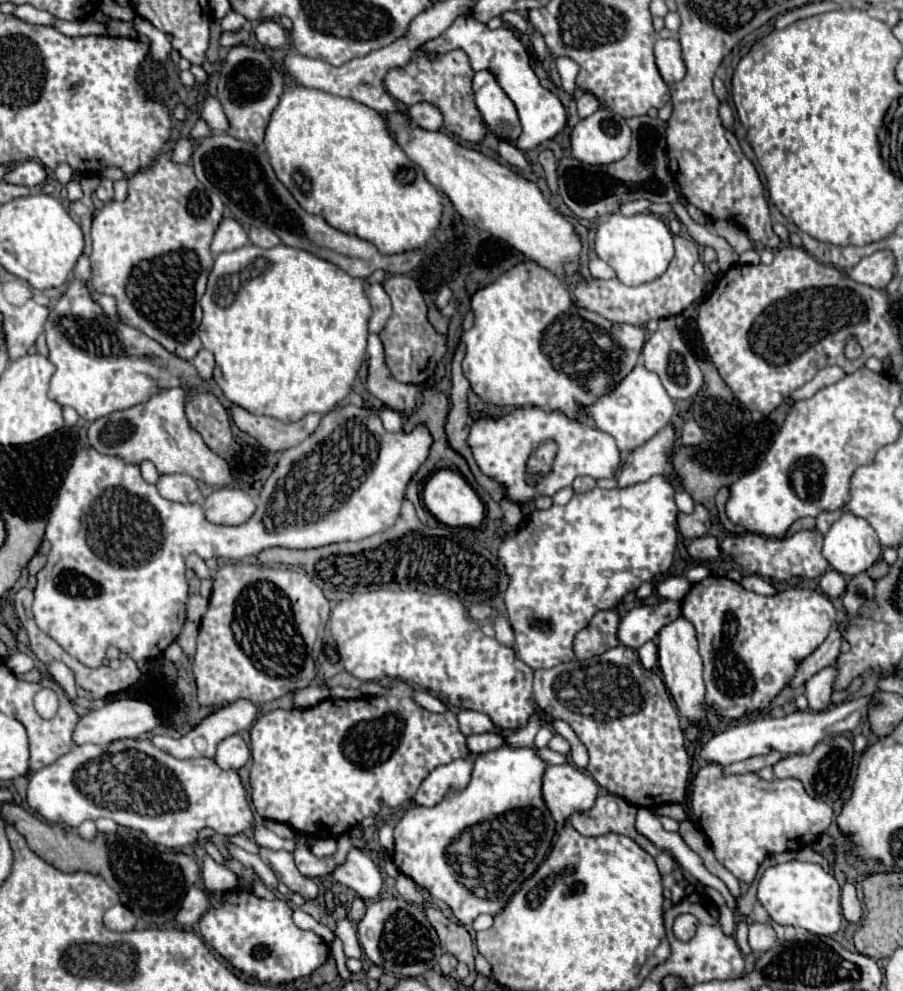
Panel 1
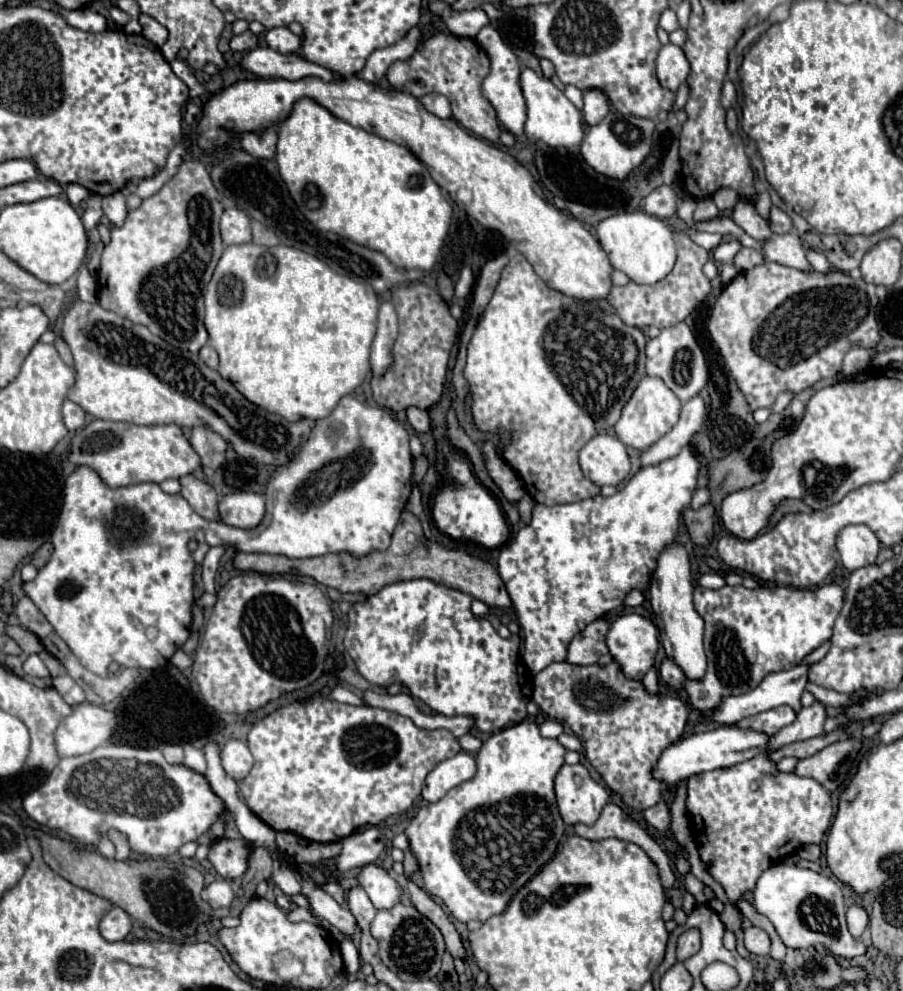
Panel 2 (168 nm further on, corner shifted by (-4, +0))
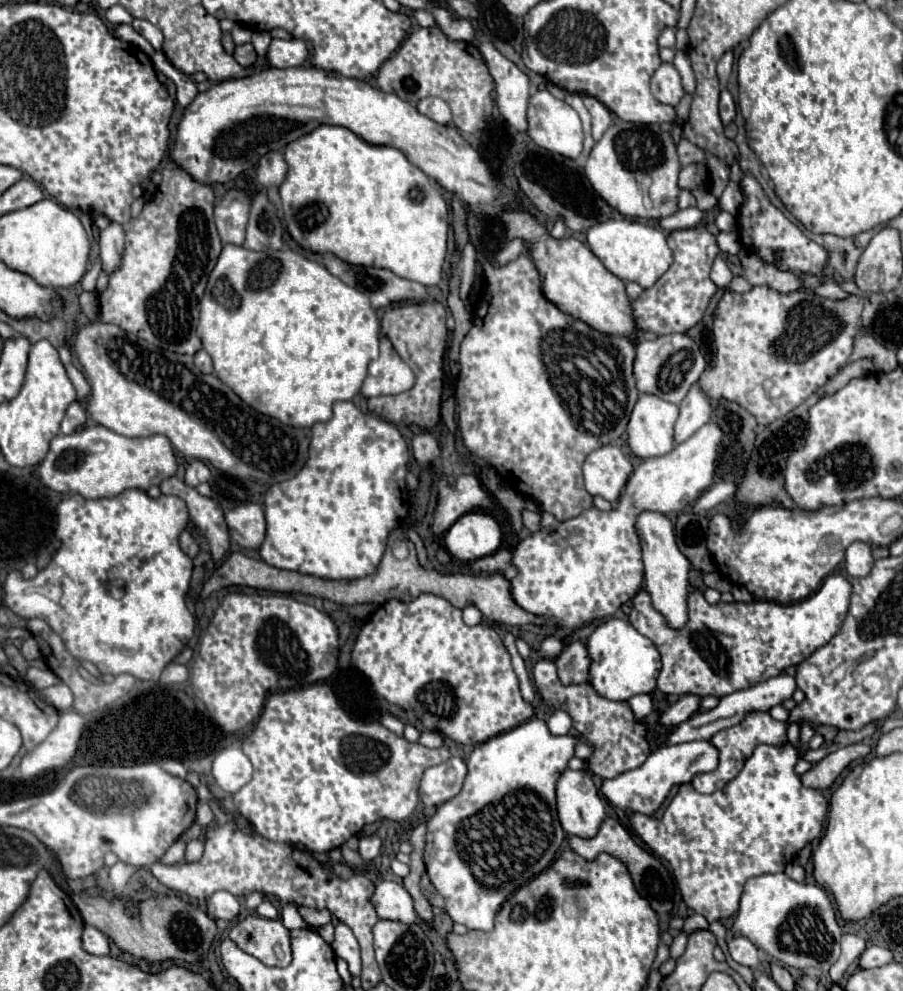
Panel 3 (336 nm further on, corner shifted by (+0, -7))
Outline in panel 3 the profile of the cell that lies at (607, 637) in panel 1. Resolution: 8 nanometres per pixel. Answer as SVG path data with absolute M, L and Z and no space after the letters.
M572 641L556 659L558 677L564 685L586 683L590 679L590 655L586 653L584 641Z

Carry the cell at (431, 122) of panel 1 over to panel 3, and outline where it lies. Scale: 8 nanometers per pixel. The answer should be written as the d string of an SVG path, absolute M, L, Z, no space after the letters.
M426 97L418 103L418 111L422 115L426 115L428 119L440 123L440 125L448 125L452 121L450 115L450 107L446 105L446 101L442 101L440 97Z

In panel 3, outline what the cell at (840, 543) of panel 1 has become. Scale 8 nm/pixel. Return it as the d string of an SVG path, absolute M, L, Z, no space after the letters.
M856 541L846 549L844 565L846 565L846 573L850 577L866 577L872 569L872 563L874 563L874 559L872 559L868 543Z

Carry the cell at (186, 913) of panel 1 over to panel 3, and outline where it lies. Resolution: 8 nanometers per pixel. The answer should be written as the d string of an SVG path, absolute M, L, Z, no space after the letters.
M216 891L208 903L206 903L206 913L214 919L236 919L240 911L240 903L232 893L226 891Z

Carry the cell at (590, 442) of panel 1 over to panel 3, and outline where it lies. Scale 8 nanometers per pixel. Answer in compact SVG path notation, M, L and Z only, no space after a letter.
M602 445L592 451L584 461L584 487L590 495L600 495L606 501L618 501L628 477L632 463L616 445Z

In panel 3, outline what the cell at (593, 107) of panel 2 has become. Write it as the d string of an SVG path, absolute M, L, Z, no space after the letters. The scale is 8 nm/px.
M584 95L582 99L584 99L586 109L588 109L590 115L592 115L592 137L594 137L594 141L598 141L598 139L602 137L602 133L610 127L612 115L610 115L610 111L608 111L596 97Z

